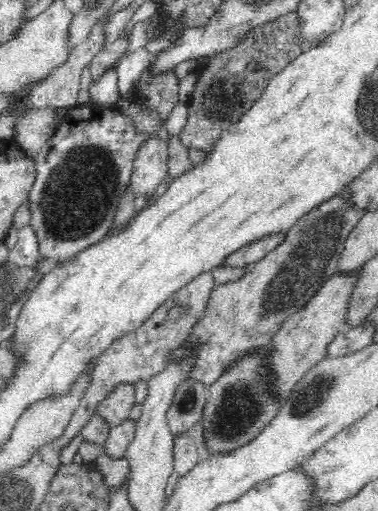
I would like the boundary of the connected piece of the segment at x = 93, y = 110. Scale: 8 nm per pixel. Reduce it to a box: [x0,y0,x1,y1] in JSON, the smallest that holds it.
[26,101,151,265]

